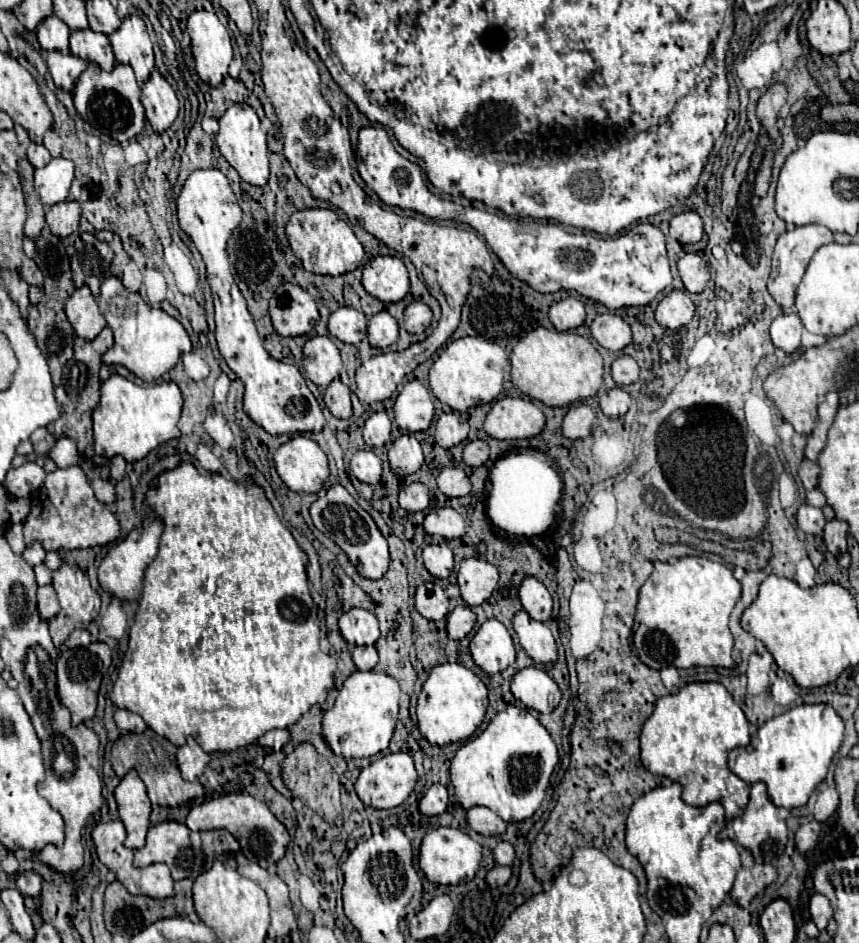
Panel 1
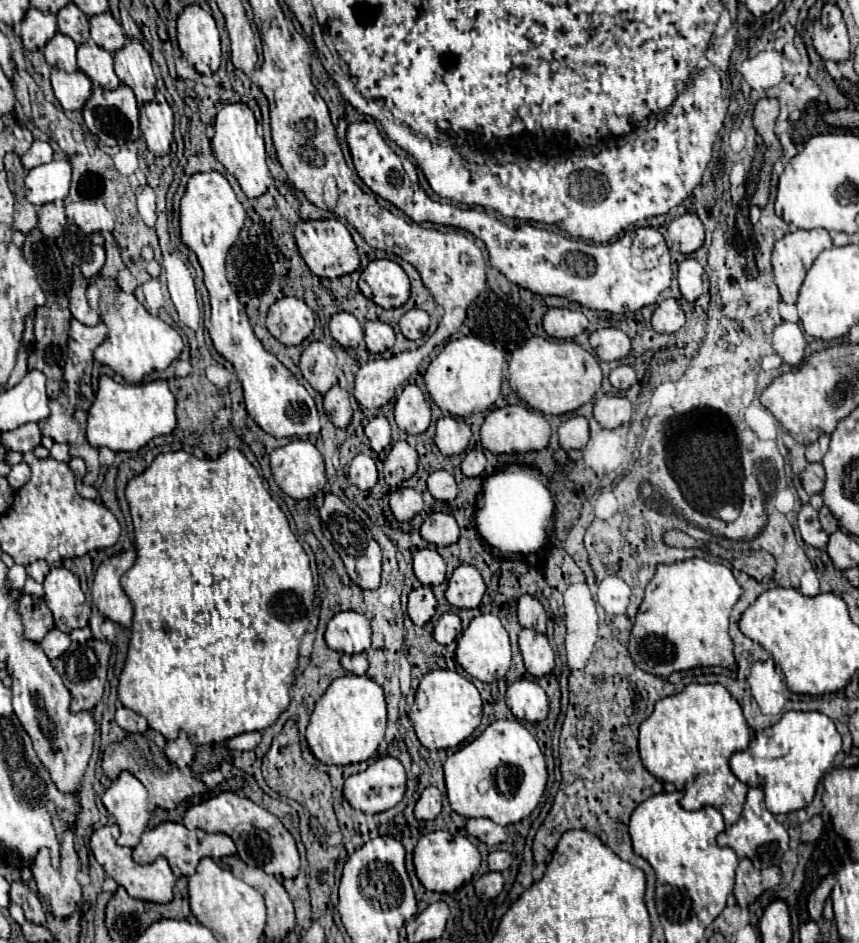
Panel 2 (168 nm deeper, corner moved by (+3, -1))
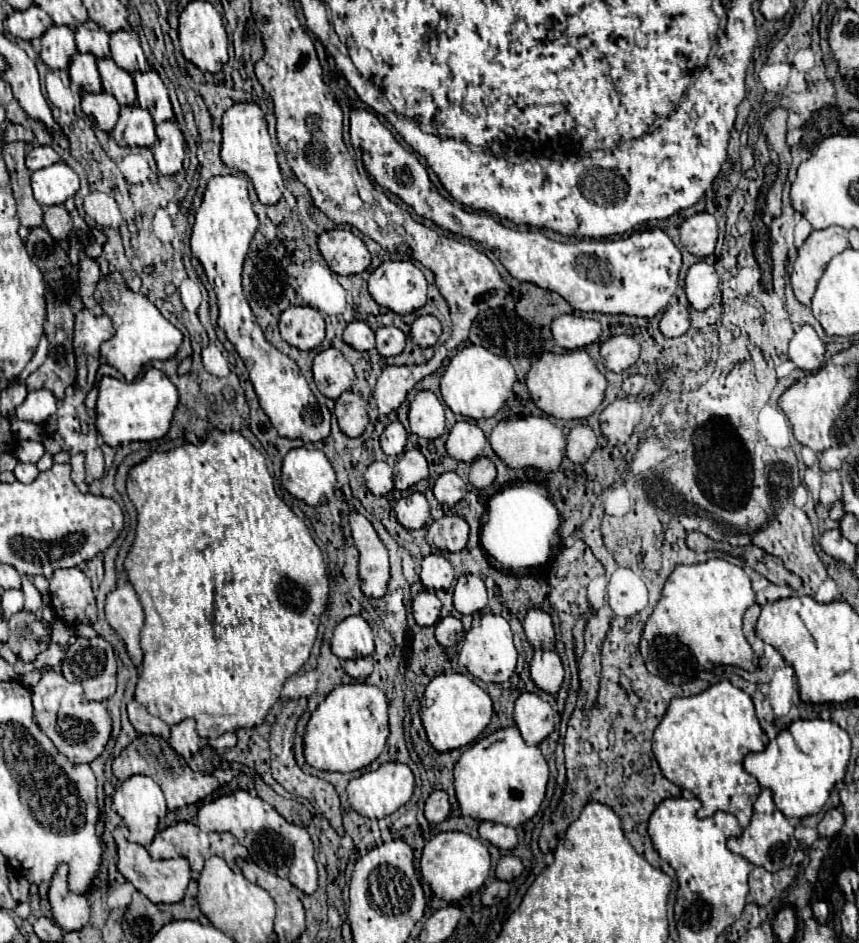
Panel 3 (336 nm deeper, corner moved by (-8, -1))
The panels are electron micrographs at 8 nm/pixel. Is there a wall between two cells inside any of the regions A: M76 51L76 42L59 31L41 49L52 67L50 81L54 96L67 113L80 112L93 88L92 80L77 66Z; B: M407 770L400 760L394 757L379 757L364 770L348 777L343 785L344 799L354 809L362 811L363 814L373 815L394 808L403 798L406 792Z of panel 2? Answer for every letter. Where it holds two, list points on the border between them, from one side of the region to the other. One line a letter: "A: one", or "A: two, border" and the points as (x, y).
A: two, border (52, 67), (60, 67), (66, 71), (78, 69)
B: one

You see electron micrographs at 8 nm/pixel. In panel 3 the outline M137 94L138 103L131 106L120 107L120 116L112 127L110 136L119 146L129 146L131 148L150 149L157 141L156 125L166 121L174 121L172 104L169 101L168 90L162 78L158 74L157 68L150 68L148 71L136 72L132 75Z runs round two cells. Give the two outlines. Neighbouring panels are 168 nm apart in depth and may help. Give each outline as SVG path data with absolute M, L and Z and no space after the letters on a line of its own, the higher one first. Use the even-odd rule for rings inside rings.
M150 68L144 73L136 72L132 78L136 87L138 105L150 111L155 125L174 121L168 90L157 68Z
M134 103L120 107L120 116L112 127L110 136L119 146L150 149L157 141L155 123L150 111Z

